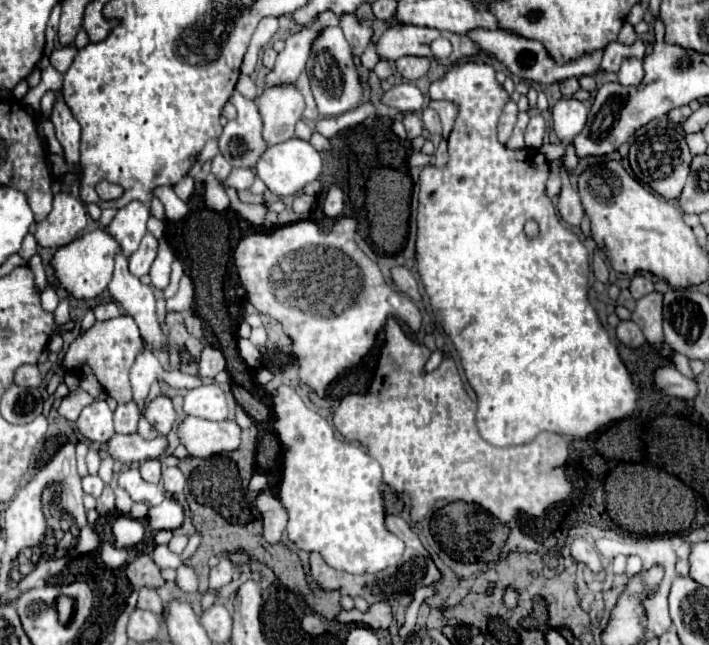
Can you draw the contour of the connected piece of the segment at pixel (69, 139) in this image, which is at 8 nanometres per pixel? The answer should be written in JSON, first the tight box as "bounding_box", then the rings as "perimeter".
{"bounding_box":[50,94,80,166],"perimeter":[[[58,94],[54,100],[54,108],[52,108],[52,116],[50,116],[54,128],[56,128],[56,138],[64,148],[64,156],[66,162],[72,166],[78,166],[78,146],[80,146],[80,124],[76,122],[76,118],[72,116],[72,112],[68,110],[68,104],[64,102],[64,98]]]}

